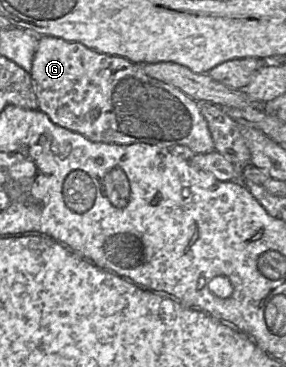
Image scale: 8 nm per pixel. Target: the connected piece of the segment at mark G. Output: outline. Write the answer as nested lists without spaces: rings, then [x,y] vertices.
[[[56,36],[39,37],[29,73],[38,100],[38,109],[61,127],[77,132],[93,142],[128,145],[146,143],[161,147],[185,145],[195,154],[215,151],[214,142],[198,102],[180,89],[144,73],[140,64],[120,56],[92,50],[80,42],[68,42]]]

